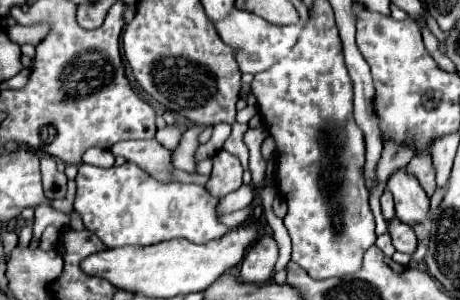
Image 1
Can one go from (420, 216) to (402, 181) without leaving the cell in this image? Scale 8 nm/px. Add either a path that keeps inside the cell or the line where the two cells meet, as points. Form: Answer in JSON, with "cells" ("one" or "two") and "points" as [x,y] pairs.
{"cells":"one","points":[[409,199]]}

